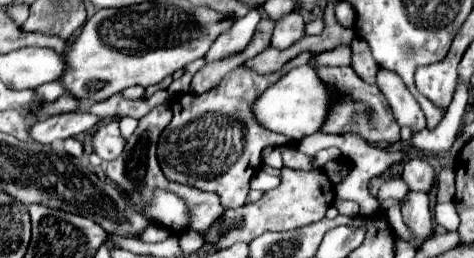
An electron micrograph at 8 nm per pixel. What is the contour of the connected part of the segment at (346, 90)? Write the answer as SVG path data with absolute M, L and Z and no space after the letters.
M317 68L317 72L327 82L333 82L337 86L337 90L341 90L341 100L343 100L337 104L337 110L333 110L333 118L329 118L329 122L325 122L325 130L321 130L321 132L335 132L335 134L359 132L359 136L363 140L367 140L369 144L375 144L375 146L389 146L389 144L397 144L401 140L399 126L393 118L393 112L389 110L385 96L381 94L381 90L375 84L361 82L361 78L353 72L353 68Z

